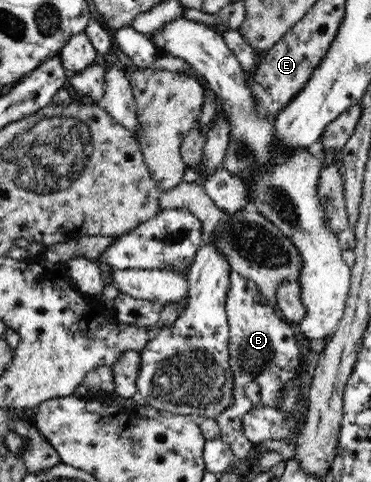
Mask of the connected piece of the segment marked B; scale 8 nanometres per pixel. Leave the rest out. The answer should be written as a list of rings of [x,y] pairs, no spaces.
[[[231,271],[227,290],[225,308],[230,333],[228,365],[233,378],[232,403],[214,418],[220,428],[218,436],[231,447],[235,457],[242,460],[253,446],[241,430],[243,415],[252,409],[255,402],[277,407],[281,398],[279,391],[284,382],[295,374],[301,351],[297,331],[276,312],[273,305],[261,298],[261,291],[252,280]]]

